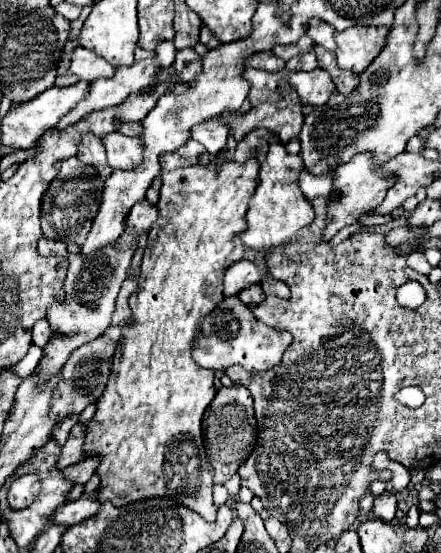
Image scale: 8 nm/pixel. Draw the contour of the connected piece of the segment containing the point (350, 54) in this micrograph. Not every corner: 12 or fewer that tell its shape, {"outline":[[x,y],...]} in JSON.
{"outline":[[389,27],[337,31],[337,65],[361,73]]}

